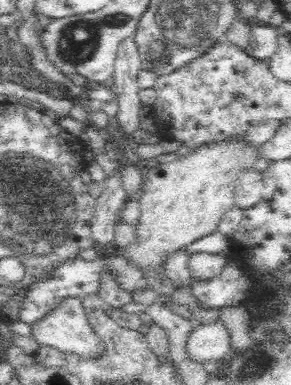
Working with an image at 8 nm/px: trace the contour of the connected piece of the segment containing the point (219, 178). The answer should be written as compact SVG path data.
M208 143L200 145L186 157L177 157L172 162L159 163L149 169L148 180L140 186L140 193L137 195L140 203L140 218L136 224L132 225L133 240L113 250L116 257L124 260L126 267L132 267L132 271L140 271L140 279L144 279L144 285L140 284L140 288L128 290L130 302L152 306L152 304L159 304L160 300L164 300L164 307L170 311L176 310L176 306L172 304L174 302L168 302L166 294L160 289L167 260L180 251L186 251L191 244L198 242L198 239L217 231L222 215L235 205L234 180L236 180L238 172L250 168L257 160L254 150L254 147L236 147L236 143L229 145Z

